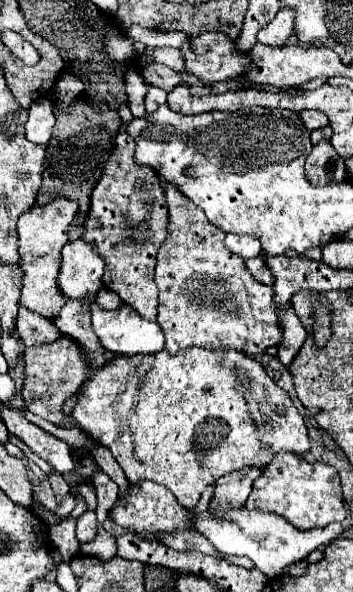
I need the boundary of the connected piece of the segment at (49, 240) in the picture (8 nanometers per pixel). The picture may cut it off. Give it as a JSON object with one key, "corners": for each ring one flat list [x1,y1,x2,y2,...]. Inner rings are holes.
{"corners":[[54,198,50,204,44,206,32,206,26,210,18,220,18,236,20,236,20,266,24,270,22,280,22,298,20,304,32,312,38,312,40,316,54,320,62,306,68,302,68,298,62,294,58,286,58,272,62,264,60,250,68,244,68,230,76,216,76,204,68,198]]}

